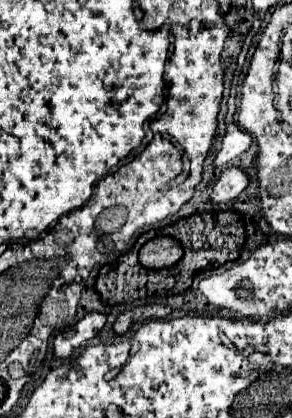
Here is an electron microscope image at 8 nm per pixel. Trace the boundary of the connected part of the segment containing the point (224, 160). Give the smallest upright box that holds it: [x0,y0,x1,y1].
[214,120,252,166]

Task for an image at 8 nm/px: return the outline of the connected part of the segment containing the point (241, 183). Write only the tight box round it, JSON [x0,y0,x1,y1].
[212,164,250,204]

